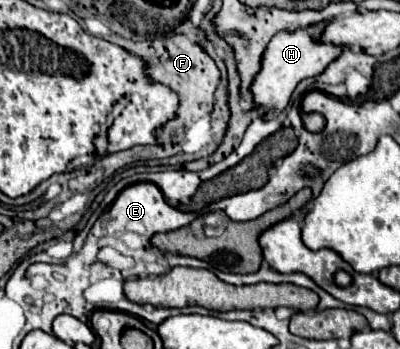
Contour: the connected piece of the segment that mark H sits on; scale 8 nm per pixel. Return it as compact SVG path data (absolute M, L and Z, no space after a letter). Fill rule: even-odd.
M309 26L309 28L295 30L295 32L279 32L271 38L271 42L267 44L267 48L263 52L263 64L251 84L253 102L255 102L255 108L261 110L261 120L271 120L281 110L285 110L295 86L303 78L321 74L325 70L325 66L341 54L341 48L337 48L333 44L313 42L319 34L321 34L319 26Z

